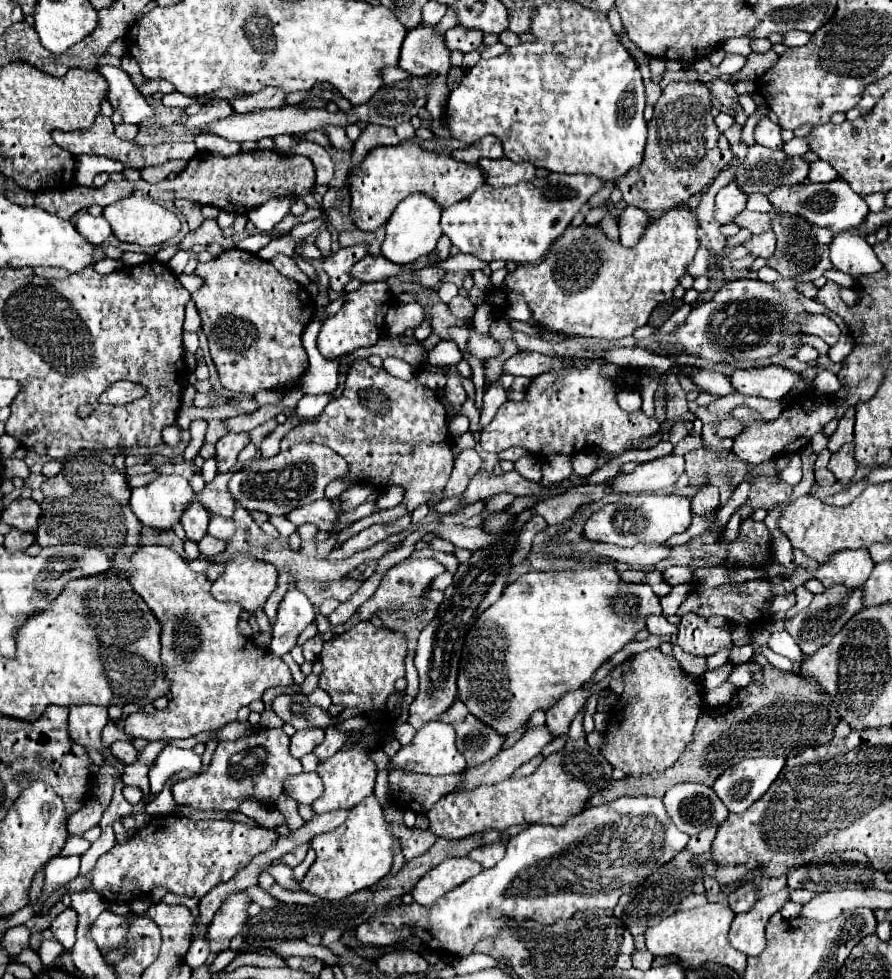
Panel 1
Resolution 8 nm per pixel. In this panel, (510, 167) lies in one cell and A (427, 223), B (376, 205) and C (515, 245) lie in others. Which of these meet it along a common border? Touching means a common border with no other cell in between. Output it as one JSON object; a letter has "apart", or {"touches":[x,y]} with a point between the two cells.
{"A":"apart","B":{"touches":[482,171]},"C":{"touches":[509,184]}}

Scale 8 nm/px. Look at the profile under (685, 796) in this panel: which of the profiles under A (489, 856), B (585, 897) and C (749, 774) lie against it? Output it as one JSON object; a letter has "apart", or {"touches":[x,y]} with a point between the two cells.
{"A":"apart","B":{"touches":[672,819]},"C":{"touches":[720,799]}}

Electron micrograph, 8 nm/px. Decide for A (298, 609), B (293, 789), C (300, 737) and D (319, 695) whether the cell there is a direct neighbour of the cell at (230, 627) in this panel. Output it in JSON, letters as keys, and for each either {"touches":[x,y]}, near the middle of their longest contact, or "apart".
{"A":{"touches":[273,652]},"B":"apart","C":"apart","D":"apart"}

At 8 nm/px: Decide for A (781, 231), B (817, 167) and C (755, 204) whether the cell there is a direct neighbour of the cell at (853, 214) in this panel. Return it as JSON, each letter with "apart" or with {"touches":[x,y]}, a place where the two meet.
{"A":{"touches":[795,215]},"B":{"touches":[823,182]},"C":{"touches":[770,202]}}

